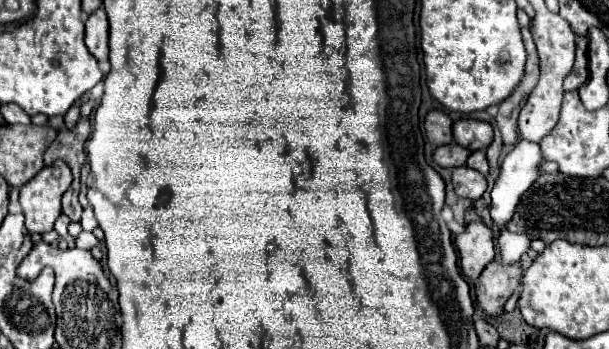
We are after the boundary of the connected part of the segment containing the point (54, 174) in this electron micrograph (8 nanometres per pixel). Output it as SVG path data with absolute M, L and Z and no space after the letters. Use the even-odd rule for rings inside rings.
M58 161L52 167L44 167L20 189L20 205L26 217L26 229L30 233L52 231L54 221L62 213L60 199L72 183L72 173L66 163Z

